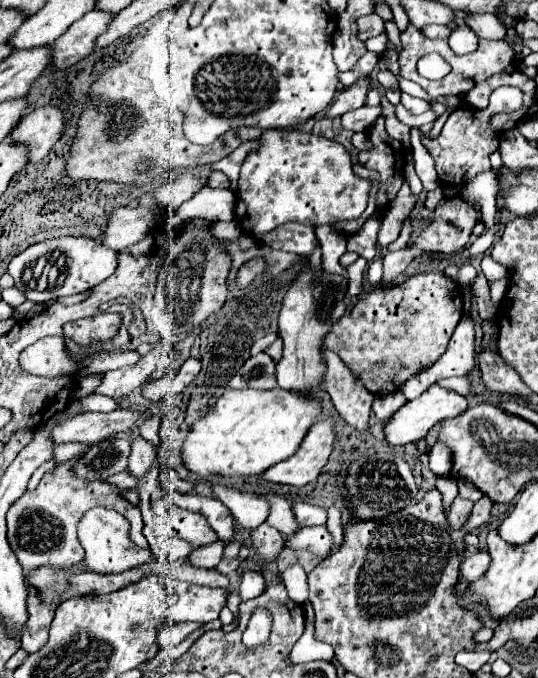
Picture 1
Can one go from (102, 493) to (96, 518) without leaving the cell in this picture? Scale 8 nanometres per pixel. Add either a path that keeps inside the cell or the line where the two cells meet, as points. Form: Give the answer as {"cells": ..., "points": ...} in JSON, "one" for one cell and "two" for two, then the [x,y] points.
{"cells":"two","points":[[85,556],[84,547],[77,535],[77,527],[82,516],[92,508],[103,507],[103,509],[118,511],[122,514],[130,525],[130,540]]}

